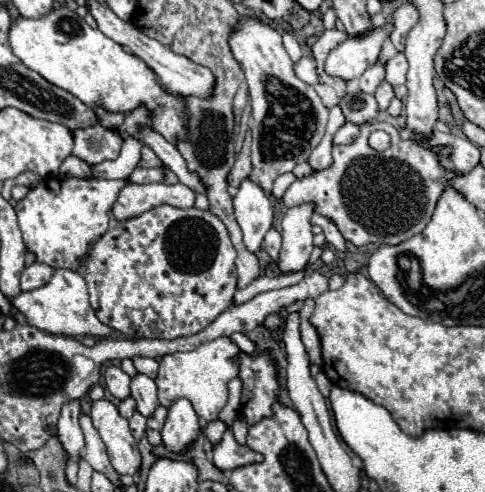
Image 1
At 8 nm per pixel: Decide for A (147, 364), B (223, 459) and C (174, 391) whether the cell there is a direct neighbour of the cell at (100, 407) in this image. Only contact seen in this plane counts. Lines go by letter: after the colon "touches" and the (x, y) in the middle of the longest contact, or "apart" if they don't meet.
A: apart
B: apart
C: apart

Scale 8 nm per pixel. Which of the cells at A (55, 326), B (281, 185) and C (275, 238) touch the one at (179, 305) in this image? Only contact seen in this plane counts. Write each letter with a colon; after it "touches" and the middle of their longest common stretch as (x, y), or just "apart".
A: touches (91, 306)
B: apart
C: apart

